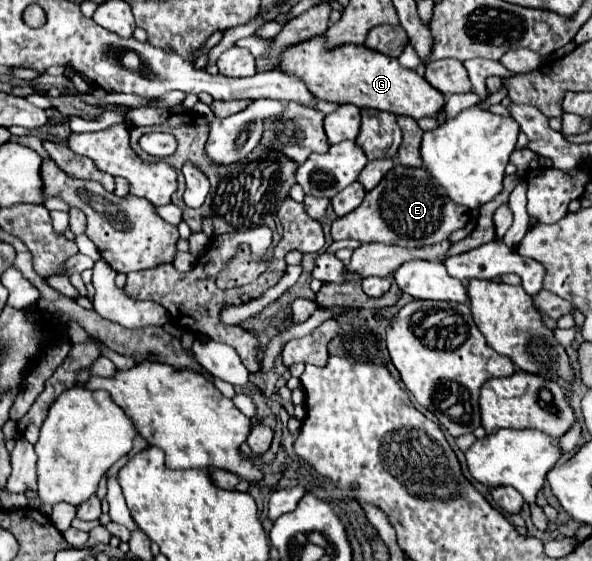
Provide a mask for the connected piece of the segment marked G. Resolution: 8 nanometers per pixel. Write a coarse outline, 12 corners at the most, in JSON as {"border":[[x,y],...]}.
{"border":[[325,35],[287,47],[277,69],[315,99],[439,117],[415,71]]}

